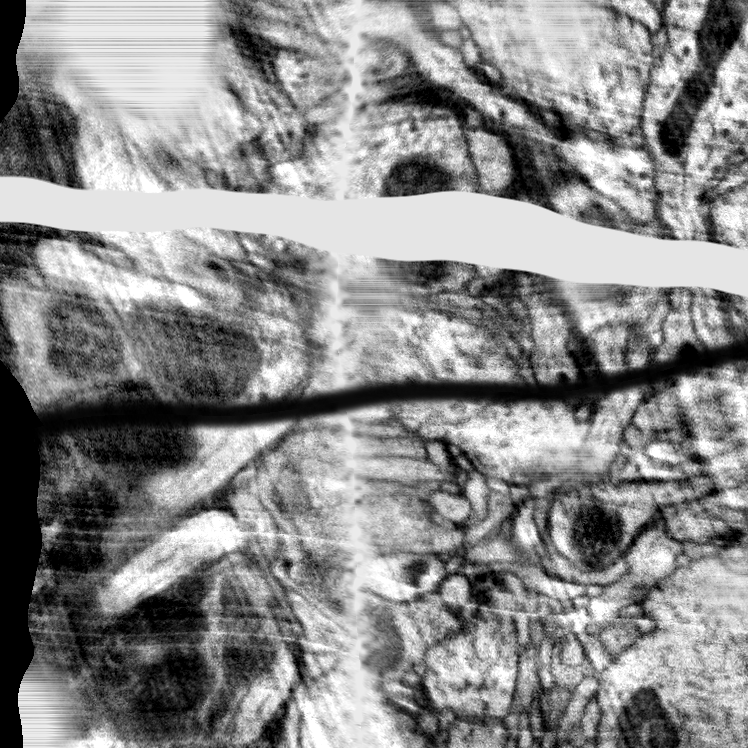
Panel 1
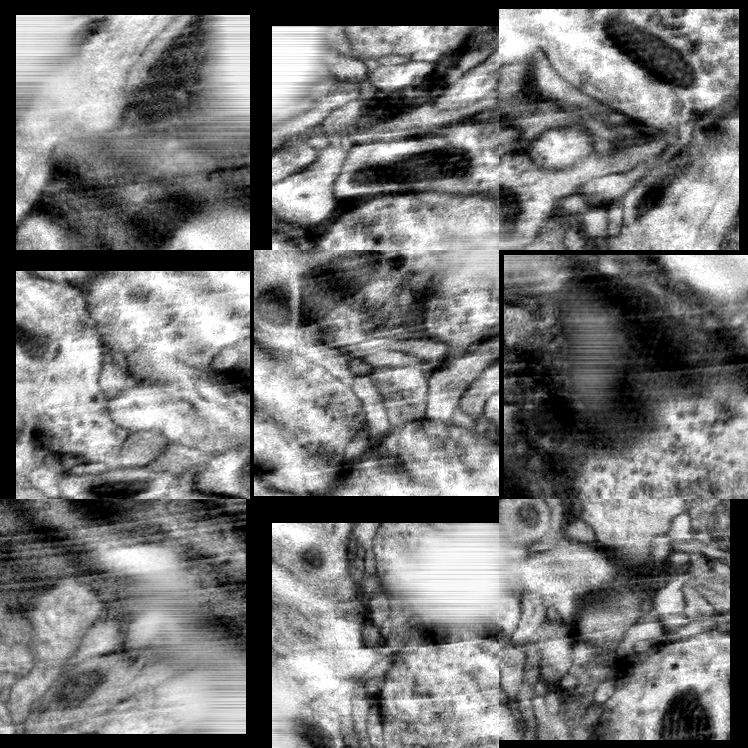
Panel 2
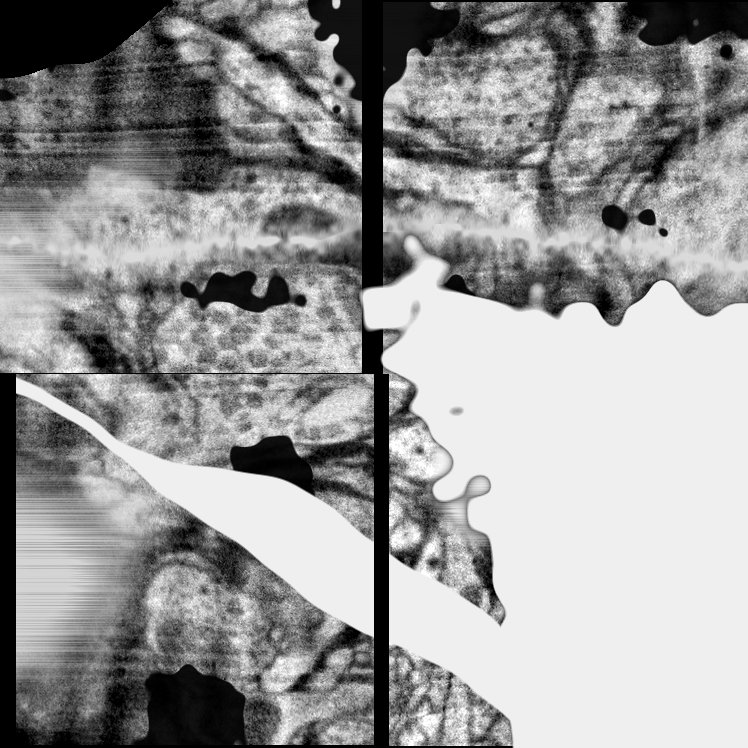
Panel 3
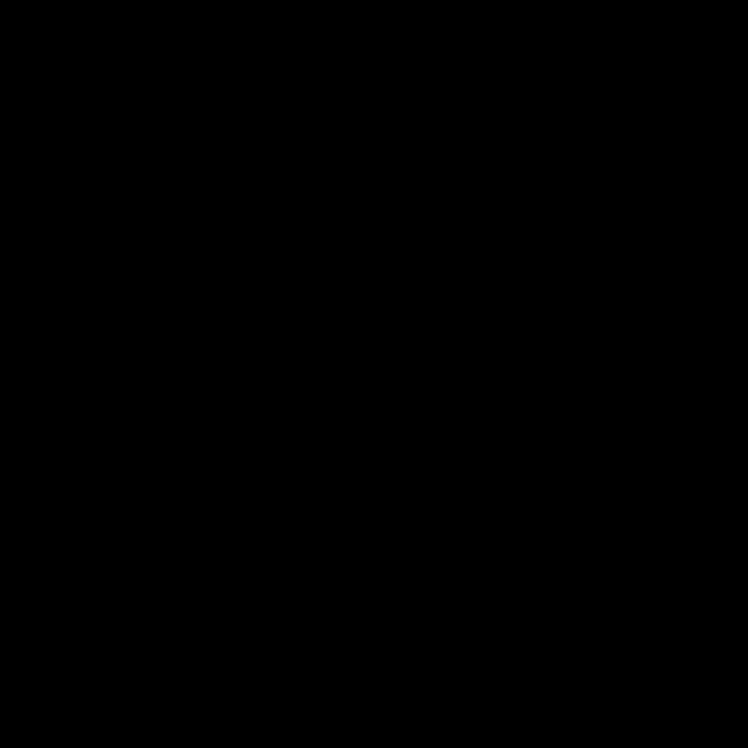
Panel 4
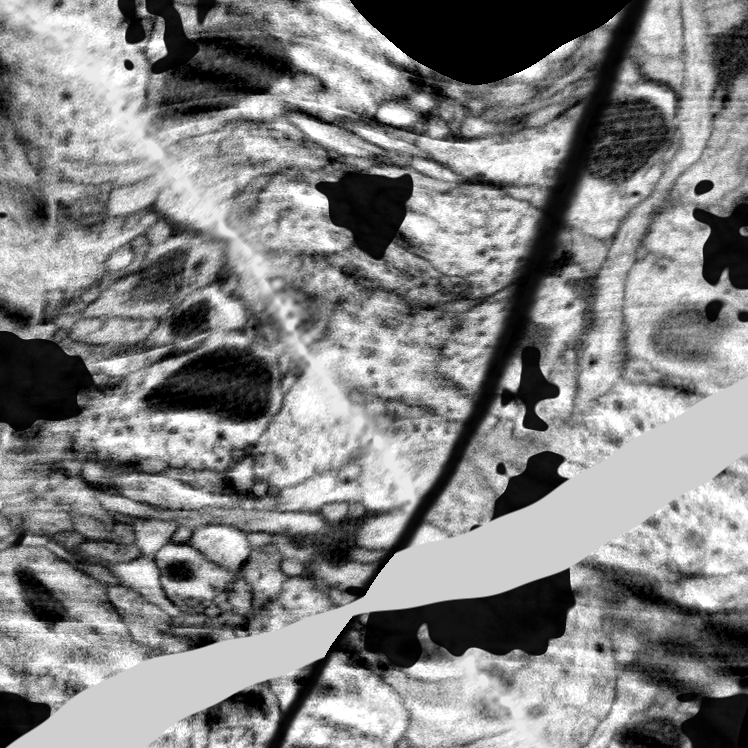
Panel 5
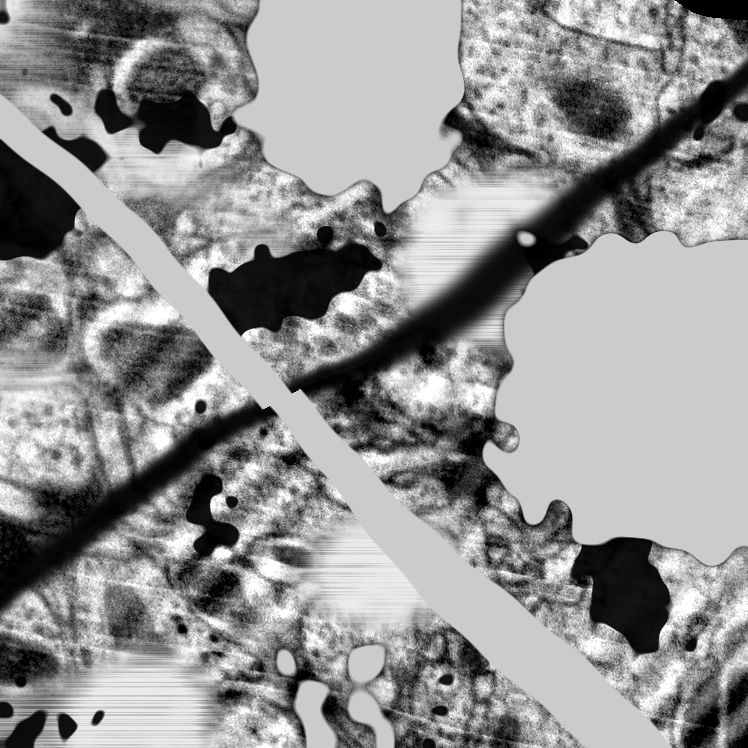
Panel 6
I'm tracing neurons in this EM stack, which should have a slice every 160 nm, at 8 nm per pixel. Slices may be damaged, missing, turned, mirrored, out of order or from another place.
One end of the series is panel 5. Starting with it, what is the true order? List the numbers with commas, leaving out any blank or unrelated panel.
5, 6, 1, 3, 2

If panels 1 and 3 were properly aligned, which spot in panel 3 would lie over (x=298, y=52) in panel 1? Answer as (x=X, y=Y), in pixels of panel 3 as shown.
(x=159, y=122)

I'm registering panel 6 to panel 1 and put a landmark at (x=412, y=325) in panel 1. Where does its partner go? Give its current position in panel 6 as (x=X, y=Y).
(x=396, y=272)

